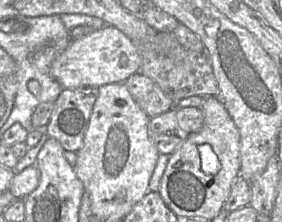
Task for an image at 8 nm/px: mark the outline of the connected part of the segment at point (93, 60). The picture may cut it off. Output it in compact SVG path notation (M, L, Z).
M107 24L86 36L71 40L51 65L51 75L63 89L101 87L111 83L123 83L139 73L141 58L136 44L118 28Z

